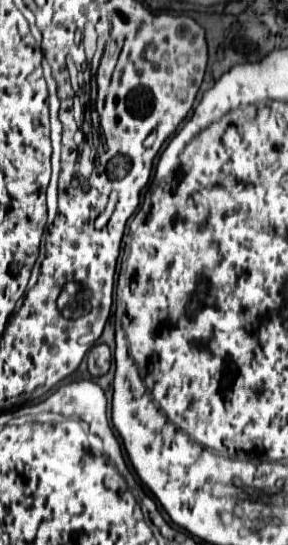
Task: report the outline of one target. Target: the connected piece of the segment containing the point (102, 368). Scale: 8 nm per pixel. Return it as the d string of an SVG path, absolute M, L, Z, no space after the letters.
M98 344L88 352L88 372L94 378L106 374L110 370L110 362L112 362L112 354L106 344Z

